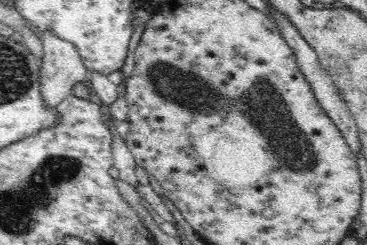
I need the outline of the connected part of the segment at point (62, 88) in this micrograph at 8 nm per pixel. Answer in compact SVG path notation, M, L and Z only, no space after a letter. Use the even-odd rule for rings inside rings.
M40 32L44 45L43 66L41 66L41 94L47 106L58 113L65 98L75 98L75 86L87 82L87 70L78 51L50 32ZM79 80L79 82L67 82Z

